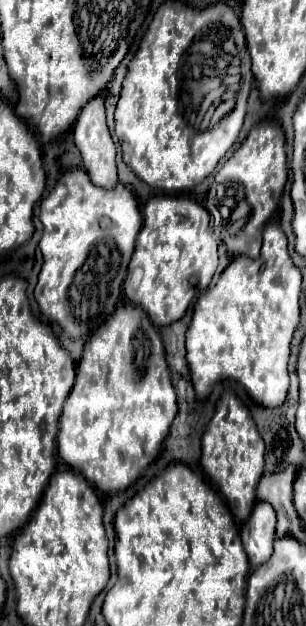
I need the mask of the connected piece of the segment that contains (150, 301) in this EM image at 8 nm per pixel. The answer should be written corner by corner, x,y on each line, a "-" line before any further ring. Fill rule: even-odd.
158,194
158,196
150,198
144,206
144,226
136,238
136,248
134,248
132,260
128,264
128,274
124,280
126,300
130,304
142,308
156,328
162,328
162,326
168,326
168,324
180,320
186,314
196,292
206,290
210,286
212,276
218,268
216,248
218,248
218,244
210,232
210,214
204,206
200,206
196,200
186,198
186,196
-
192,276
198,276
196,284
190,284

